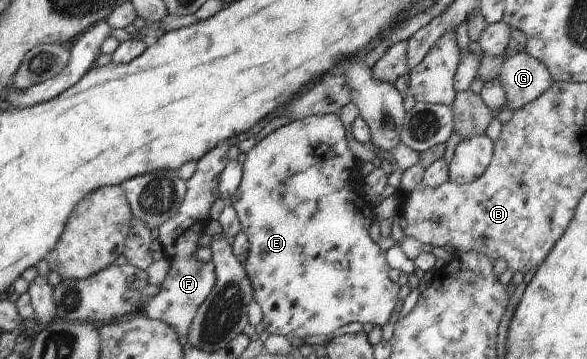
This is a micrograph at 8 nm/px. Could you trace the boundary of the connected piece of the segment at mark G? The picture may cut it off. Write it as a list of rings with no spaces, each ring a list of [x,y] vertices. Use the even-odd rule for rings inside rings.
[[[525,51],[503,55],[498,79],[505,91],[505,107],[512,111],[537,100],[554,83],[547,68]]]

